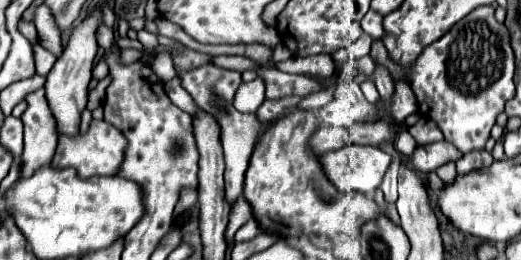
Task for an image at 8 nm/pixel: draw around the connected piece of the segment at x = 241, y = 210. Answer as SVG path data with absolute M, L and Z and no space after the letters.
M238 198L236 206L232 208L228 228L226 228L226 240L228 240L230 244L234 244L234 234L236 234L236 230L238 230L246 220L250 220L250 216L252 216L250 204L248 204L244 198Z

